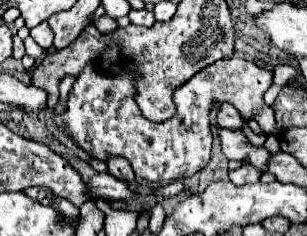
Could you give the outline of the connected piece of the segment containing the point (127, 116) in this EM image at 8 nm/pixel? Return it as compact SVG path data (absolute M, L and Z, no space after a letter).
M242 58L218 60L188 82L174 90L176 114L166 122L148 122L134 100L136 76L108 76L94 64L86 66L76 78L68 100L54 106L54 124L88 156L108 162L110 156L122 156L132 164L136 178L148 182L172 182L188 178L202 170L210 158L210 110L214 102L234 104L245 119L254 119L262 132L270 134L276 125L273 110L263 101L264 92L272 84L272 72Z

